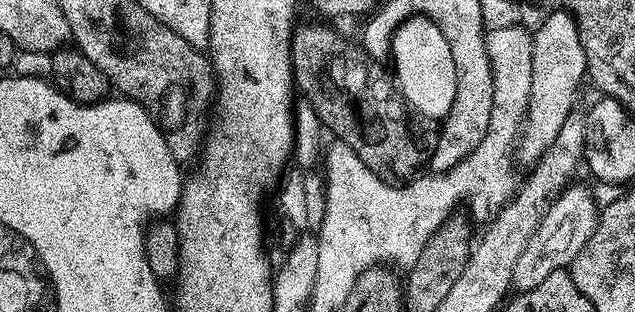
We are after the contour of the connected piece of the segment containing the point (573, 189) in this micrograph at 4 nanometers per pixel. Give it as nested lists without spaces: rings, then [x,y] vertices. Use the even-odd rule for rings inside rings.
[[[567,185],[560,194],[551,201],[550,206],[539,226],[524,247],[524,252],[516,259],[512,271],[511,283],[515,291],[521,292],[536,288],[543,280],[548,280],[552,272],[565,270],[574,263],[574,258],[588,244],[592,232],[598,223],[600,202],[586,186]]]

